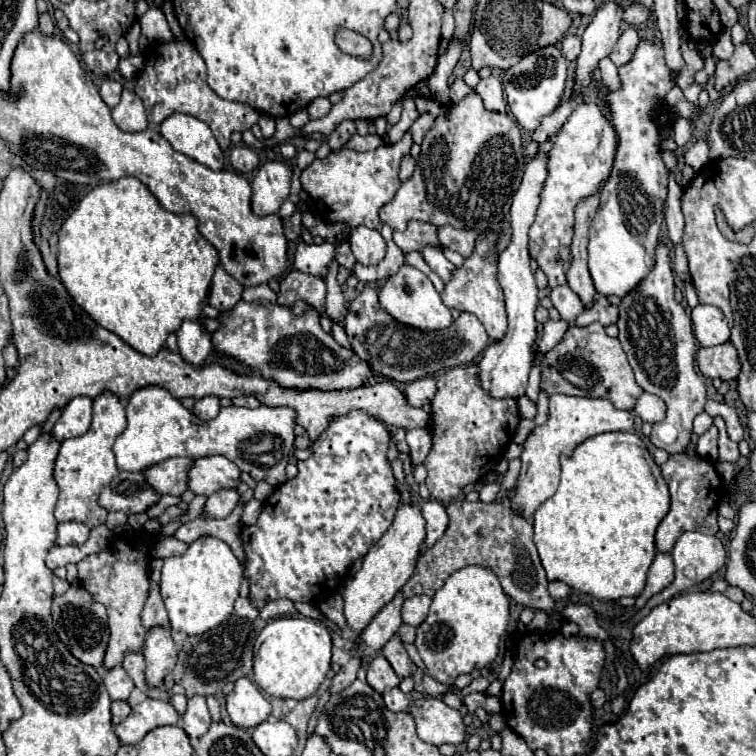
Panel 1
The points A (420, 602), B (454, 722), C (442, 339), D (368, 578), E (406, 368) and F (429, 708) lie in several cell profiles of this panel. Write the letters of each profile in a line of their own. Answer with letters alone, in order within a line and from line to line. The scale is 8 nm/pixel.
A
B F
C E
D

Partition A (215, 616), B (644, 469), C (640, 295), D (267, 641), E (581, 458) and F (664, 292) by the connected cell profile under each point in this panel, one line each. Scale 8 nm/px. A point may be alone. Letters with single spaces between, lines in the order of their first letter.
A
B E
C F
D

